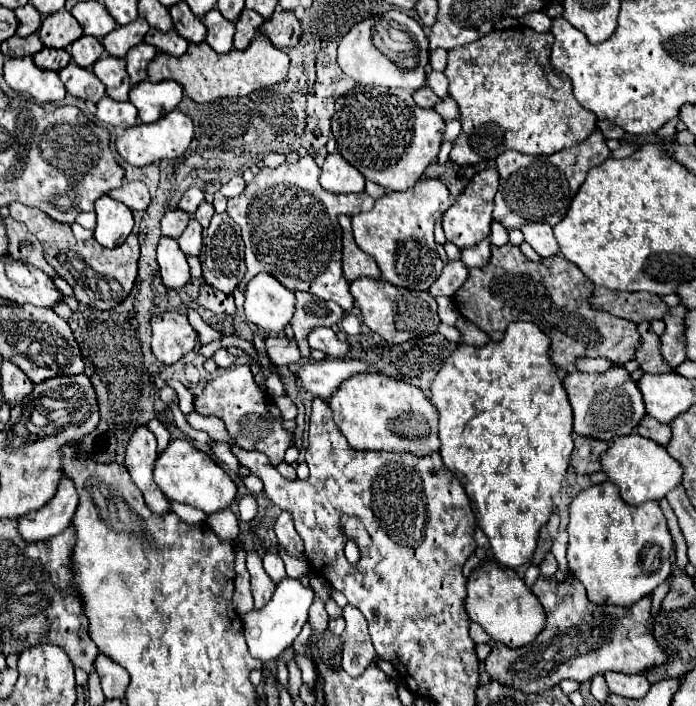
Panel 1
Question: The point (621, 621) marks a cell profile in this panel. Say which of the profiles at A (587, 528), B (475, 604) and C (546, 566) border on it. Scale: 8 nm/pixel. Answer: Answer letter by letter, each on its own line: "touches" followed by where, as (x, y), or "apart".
A: touches (604, 603)
B: touches (539, 632)
C: touches (550, 575)

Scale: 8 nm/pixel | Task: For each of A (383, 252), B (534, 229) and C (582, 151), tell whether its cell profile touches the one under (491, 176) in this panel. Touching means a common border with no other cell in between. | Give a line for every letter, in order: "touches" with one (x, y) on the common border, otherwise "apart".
A: touches (446, 209)
B: apart
C: touches (496, 191)

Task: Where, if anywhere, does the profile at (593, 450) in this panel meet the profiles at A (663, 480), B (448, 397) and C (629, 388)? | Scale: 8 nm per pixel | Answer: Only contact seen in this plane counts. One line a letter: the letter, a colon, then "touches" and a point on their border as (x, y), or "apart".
A: touches (602, 455)
B: touches (572, 449)
C: touches (592, 438)

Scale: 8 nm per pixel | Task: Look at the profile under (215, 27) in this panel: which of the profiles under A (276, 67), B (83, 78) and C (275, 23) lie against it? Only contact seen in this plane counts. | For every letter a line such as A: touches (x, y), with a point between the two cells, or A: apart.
A: touches (215, 50)
B: apart
C: apart

